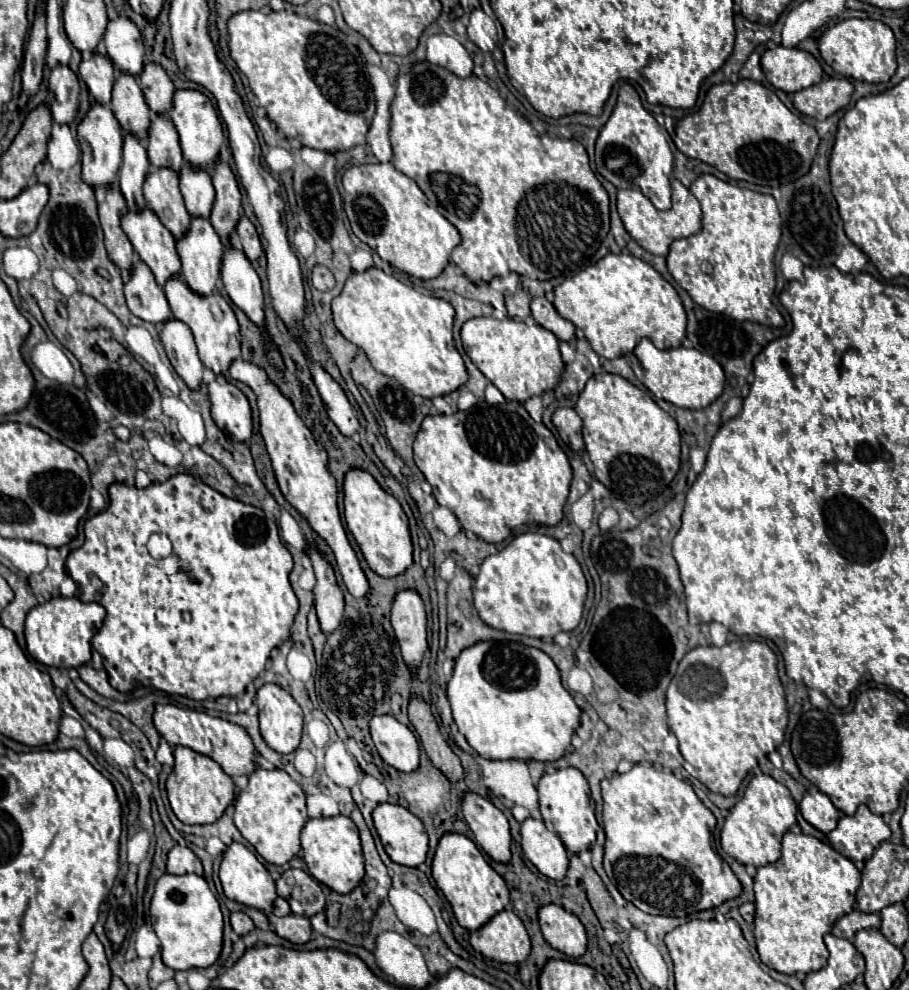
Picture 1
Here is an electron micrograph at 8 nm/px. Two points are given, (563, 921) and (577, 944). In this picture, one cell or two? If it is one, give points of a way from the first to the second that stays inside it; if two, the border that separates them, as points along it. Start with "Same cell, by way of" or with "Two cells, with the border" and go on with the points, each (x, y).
Same cell, by way of (569, 933)

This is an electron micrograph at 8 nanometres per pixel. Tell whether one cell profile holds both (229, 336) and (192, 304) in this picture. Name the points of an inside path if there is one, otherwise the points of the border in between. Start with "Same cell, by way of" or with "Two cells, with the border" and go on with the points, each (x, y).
Same cell, by way of (211, 324)

